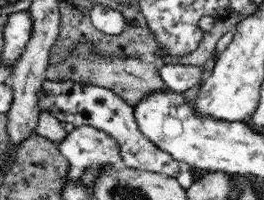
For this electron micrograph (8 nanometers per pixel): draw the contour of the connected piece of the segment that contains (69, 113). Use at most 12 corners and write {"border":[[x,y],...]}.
{"border":[[46,79],[40,111],[116,139],[120,159],[176,178],[180,165],[109,89]]}

